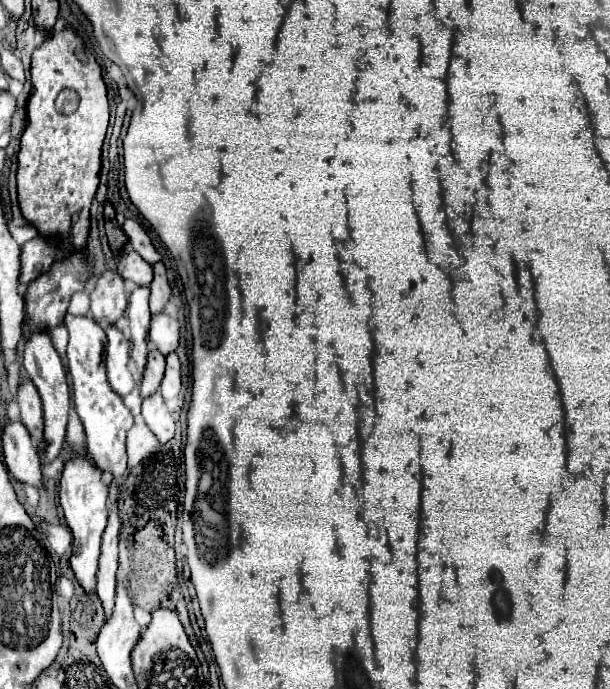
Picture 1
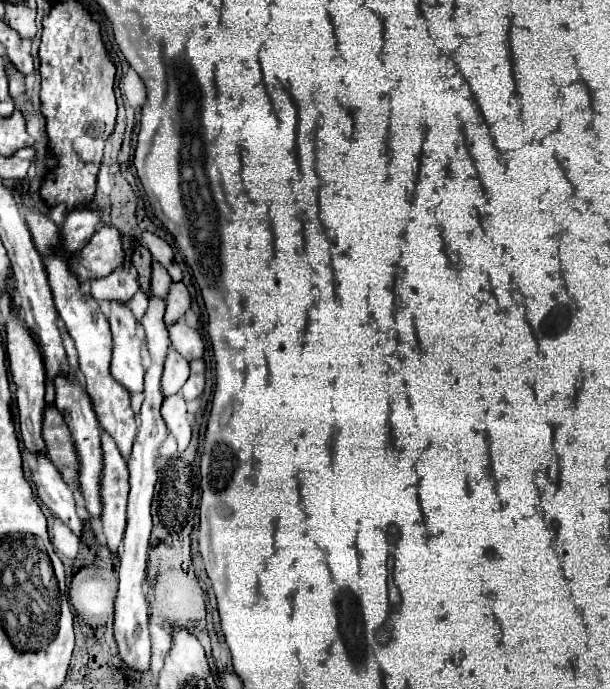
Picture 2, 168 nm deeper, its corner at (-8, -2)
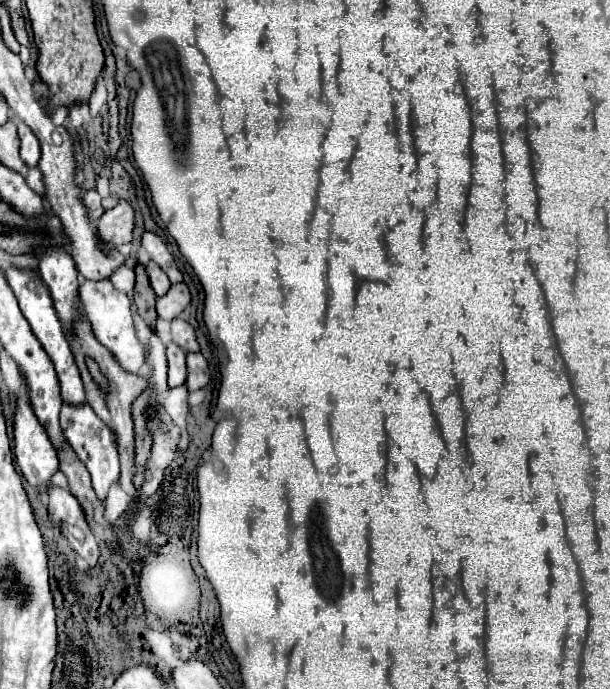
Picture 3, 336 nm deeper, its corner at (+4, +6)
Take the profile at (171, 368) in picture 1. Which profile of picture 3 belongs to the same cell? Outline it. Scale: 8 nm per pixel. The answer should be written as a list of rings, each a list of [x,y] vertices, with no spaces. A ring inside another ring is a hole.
[[[188,354],[188,378],[186,378],[186,386],[190,390],[200,390],[210,382],[210,370],[208,370],[208,362],[202,354]]]

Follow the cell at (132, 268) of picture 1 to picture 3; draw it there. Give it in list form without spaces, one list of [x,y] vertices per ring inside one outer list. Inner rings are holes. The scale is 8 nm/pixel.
[[[148,262],[146,264],[146,272],[148,272],[148,278],[150,278],[150,284],[152,284],[152,288],[154,288],[154,292],[156,292],[156,296],[160,298],[160,296],[164,296],[168,290],[170,290],[170,280],[168,280],[168,276],[164,274],[164,270],[160,270],[160,266],[156,264],[156,262]]]

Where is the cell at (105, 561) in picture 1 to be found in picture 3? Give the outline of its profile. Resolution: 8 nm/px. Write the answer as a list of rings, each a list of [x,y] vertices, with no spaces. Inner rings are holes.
[[[88,402],[84,404],[62,404],[60,412],[60,424],[64,430],[66,440],[70,442],[72,450],[76,452],[78,460],[86,466],[86,470],[92,476],[92,486],[100,500],[106,498],[108,488],[112,482],[120,476],[120,458],[118,458],[118,444],[116,444],[116,432],[96,416],[92,406]]]

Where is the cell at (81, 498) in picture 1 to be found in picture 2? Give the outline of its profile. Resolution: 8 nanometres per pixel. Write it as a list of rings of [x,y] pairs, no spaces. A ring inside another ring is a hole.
[[[58,376],[54,380],[56,386],[56,408],[62,414],[64,422],[68,424],[68,430],[72,432],[76,454],[78,454],[78,484],[80,484],[80,494],[84,498],[86,510],[94,520],[100,520],[102,516],[102,494],[100,494],[100,482],[102,482],[102,448],[100,448],[100,426],[96,420],[96,414],[92,412],[92,404],[88,400],[88,394],[84,392],[80,380],[72,382],[70,378]]]

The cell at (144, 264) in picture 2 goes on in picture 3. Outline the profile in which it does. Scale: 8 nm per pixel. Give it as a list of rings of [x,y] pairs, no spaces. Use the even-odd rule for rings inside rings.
[[[142,264],[136,266],[136,286],[134,286],[134,302],[136,302],[136,308],[138,308],[138,314],[142,316],[142,320],[146,322],[146,326],[156,332],[156,294],[148,282],[148,274],[144,270]]]

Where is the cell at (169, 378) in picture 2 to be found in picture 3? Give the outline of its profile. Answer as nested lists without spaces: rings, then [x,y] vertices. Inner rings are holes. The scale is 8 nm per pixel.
[[[172,342],[172,344],[168,344],[166,354],[168,354],[168,384],[170,384],[170,388],[184,384],[186,374],[188,374],[186,372],[186,352]]]

